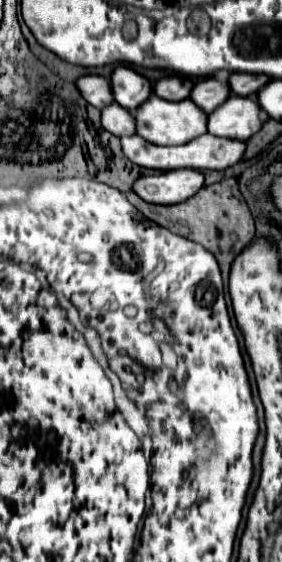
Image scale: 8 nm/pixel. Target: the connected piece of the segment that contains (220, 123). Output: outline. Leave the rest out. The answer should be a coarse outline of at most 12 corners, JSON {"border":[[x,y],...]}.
{"border":[[231,95],[209,133],[247,141],[263,125],[253,97]]}

